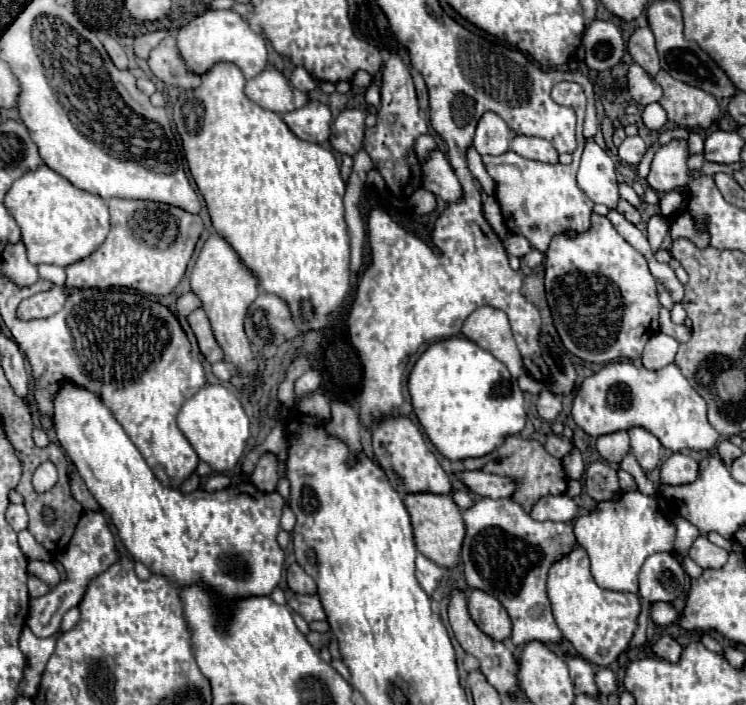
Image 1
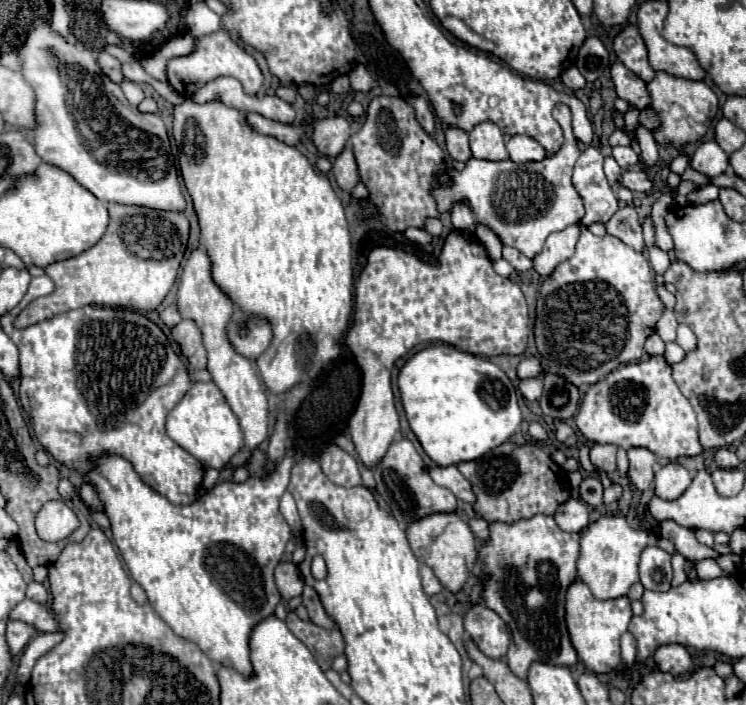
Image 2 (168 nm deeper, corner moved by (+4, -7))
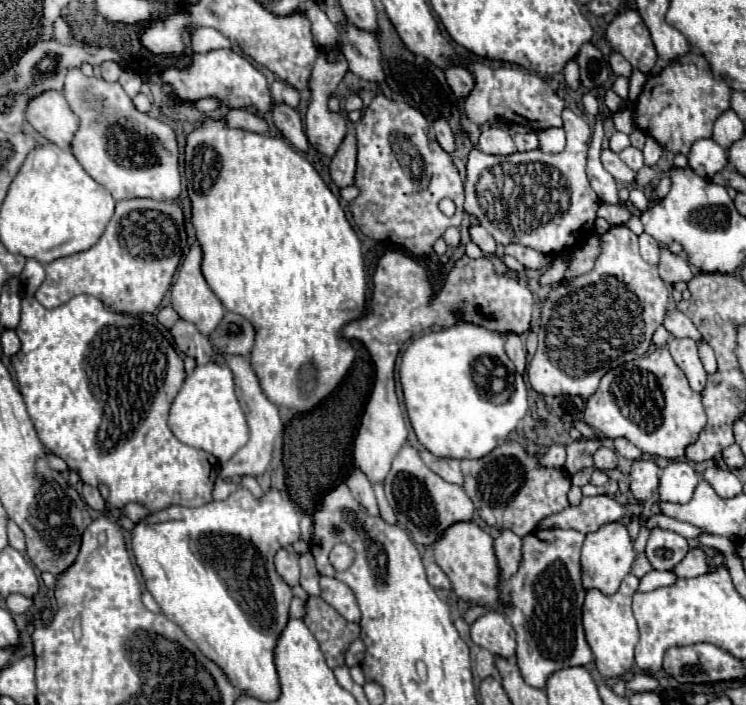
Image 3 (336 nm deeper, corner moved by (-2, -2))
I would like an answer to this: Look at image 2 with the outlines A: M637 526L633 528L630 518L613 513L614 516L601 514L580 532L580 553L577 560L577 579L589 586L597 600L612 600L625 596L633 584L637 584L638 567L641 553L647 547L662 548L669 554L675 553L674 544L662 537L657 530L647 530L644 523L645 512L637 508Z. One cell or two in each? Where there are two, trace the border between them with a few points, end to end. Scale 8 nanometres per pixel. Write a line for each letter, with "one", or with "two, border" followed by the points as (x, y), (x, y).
A: one

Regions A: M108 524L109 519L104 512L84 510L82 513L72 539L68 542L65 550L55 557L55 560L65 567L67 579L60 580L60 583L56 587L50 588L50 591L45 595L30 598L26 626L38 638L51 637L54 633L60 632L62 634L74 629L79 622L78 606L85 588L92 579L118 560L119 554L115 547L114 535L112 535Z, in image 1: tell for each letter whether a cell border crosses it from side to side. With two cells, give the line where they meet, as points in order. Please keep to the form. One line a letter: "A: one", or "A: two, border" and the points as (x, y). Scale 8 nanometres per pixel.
A: two, border (77, 606), (73, 606), (63, 616), (59, 627), (60, 631)

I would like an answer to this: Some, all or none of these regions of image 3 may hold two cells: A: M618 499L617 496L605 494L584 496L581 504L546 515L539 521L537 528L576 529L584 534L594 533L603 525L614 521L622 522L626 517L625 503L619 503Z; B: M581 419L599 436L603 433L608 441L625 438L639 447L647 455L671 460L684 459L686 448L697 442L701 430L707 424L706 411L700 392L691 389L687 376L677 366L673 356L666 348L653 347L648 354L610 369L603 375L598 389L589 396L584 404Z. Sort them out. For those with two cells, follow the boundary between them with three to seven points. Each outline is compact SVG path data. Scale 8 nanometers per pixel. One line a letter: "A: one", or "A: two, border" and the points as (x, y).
A: one
B: one

